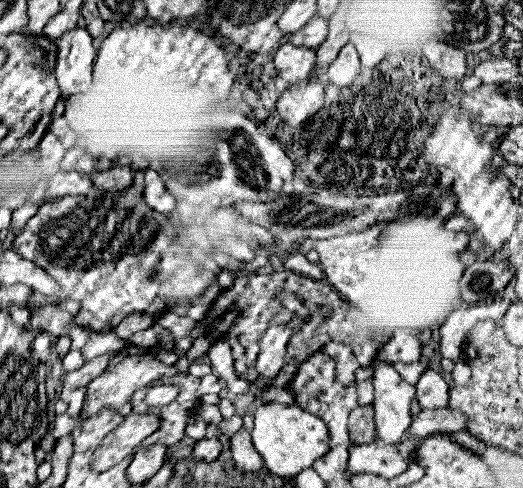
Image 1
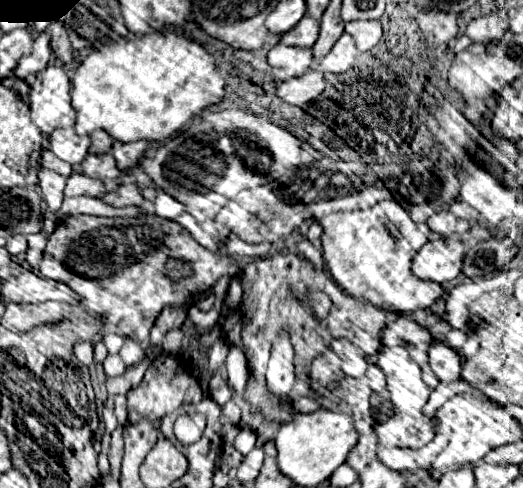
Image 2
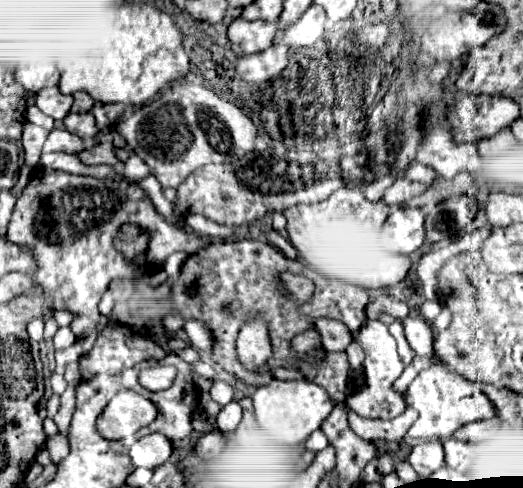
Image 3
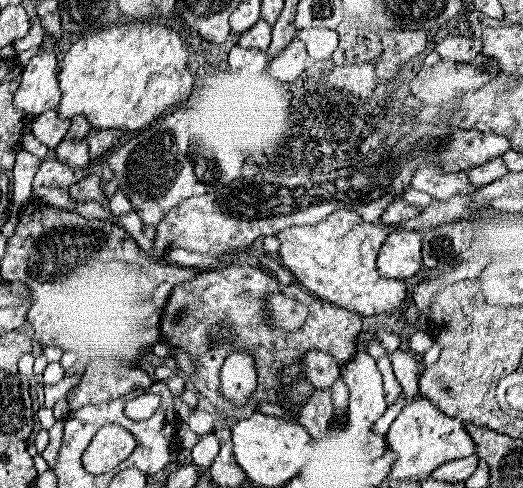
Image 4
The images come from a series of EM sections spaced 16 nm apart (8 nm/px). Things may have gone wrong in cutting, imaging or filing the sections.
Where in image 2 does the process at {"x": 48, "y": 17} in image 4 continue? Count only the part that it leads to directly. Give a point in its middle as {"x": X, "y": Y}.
{"x": 63, "y": 48}

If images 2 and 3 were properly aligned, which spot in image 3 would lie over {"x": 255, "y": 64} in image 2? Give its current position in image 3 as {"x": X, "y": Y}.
{"x": 216, "y": 38}

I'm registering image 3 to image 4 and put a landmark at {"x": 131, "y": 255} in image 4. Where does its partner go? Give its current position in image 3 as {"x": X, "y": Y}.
{"x": 146, "y": 216}

